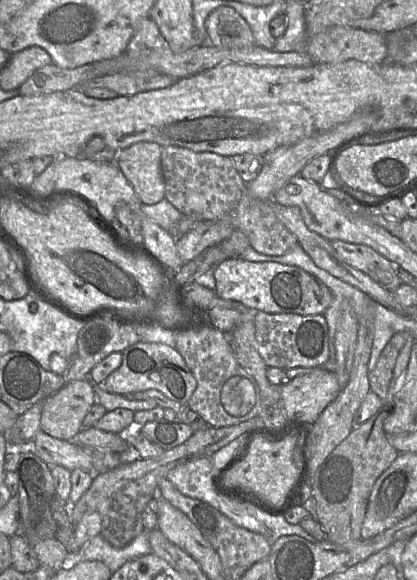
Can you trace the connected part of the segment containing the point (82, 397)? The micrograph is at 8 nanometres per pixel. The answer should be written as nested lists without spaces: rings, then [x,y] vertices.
[[[69,382],[45,399],[40,429],[54,438],[71,441],[82,430],[82,422],[95,402],[92,383]]]

